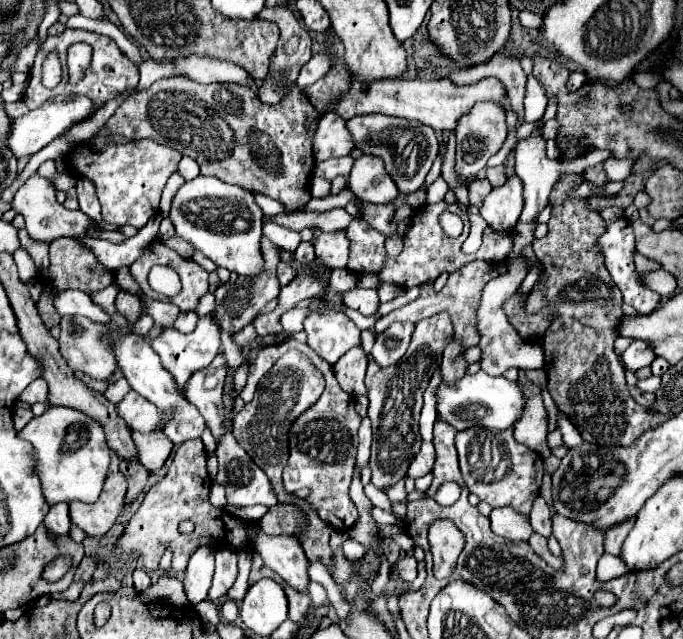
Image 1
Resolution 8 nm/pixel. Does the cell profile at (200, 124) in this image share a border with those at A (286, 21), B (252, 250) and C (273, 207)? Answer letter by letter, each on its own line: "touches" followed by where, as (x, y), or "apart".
A: touches (274, 103)
B: touches (229, 183)
C: touches (274, 199)

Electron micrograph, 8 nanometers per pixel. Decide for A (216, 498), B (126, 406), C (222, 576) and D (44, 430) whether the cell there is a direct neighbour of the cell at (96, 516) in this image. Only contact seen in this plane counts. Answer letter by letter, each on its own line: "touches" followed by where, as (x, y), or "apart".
A: apart
B: apart
C: apart
D: touches (99, 494)

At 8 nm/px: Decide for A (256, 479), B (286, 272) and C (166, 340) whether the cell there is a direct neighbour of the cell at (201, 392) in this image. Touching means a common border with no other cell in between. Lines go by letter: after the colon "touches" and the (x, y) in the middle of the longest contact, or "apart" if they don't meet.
A: touches (222, 437)
B: apart
C: touches (197, 371)

